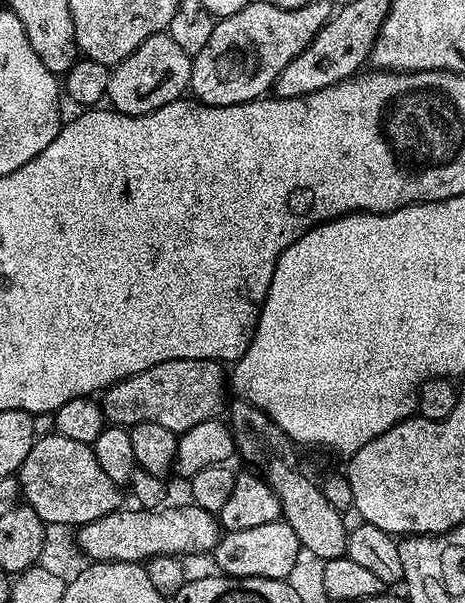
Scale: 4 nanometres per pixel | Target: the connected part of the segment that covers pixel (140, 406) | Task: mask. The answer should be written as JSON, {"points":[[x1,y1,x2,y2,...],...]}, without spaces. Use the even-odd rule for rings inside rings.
{"points":[[170,360,157,366,149,366,149,370,141,370,141,374,126,376,121,382,106,389,101,396,103,419,108,425,122,426,128,430,141,422,157,422,157,426,165,426,165,430,173,430,176,434,197,426,197,422,214,420,220,415,219,407,223,404,223,384,225,388,225,368,218,360]]}

